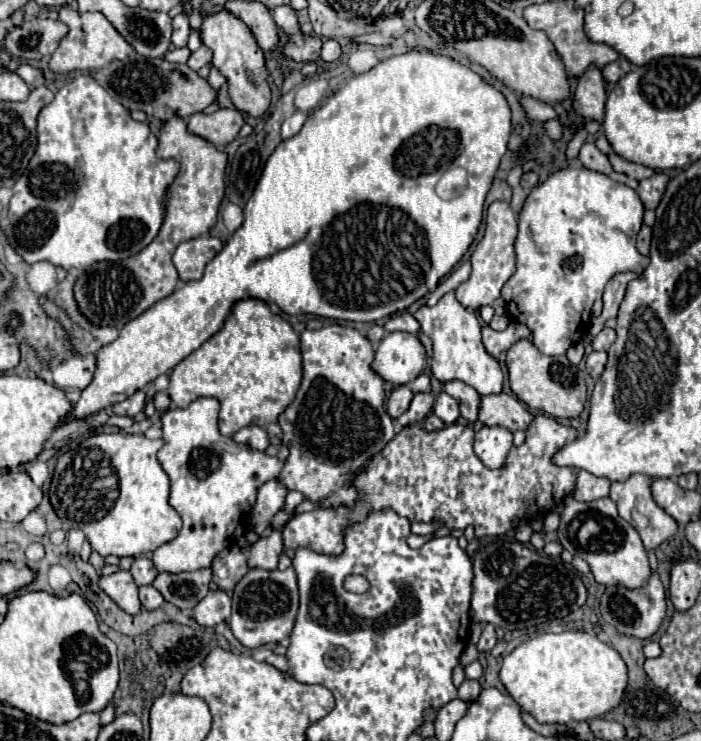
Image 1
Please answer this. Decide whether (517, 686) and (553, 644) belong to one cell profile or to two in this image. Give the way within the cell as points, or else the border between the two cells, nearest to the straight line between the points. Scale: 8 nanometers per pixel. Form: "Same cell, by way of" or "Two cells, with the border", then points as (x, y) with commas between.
Same cell, by way of (540, 666)

